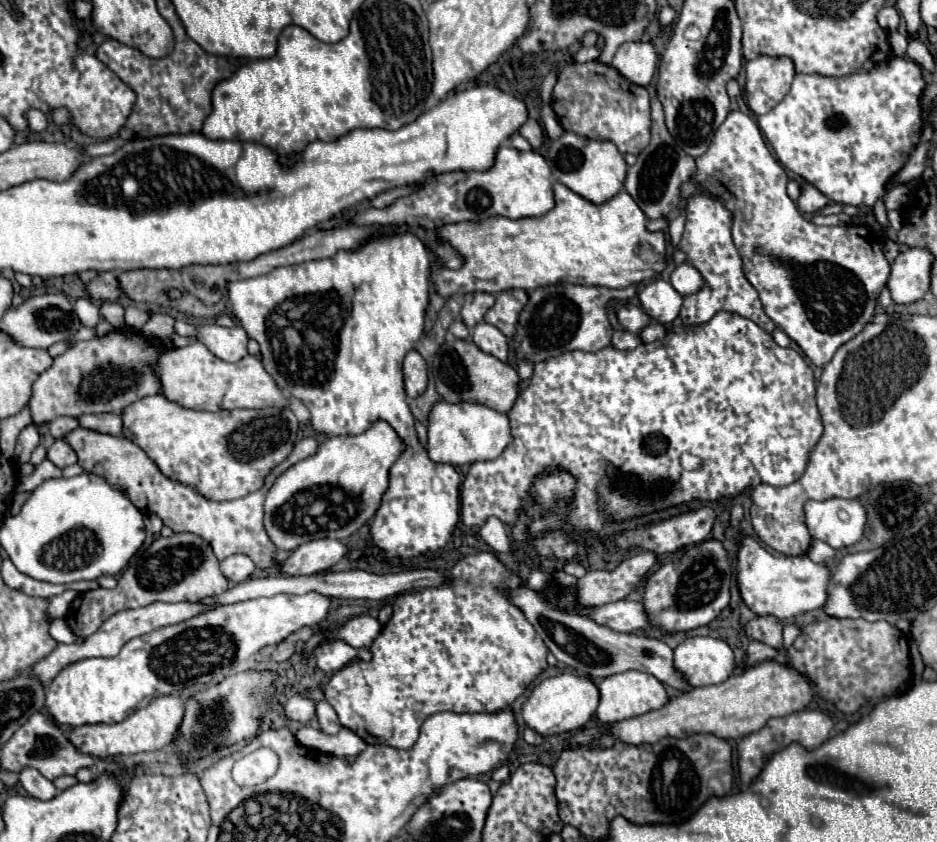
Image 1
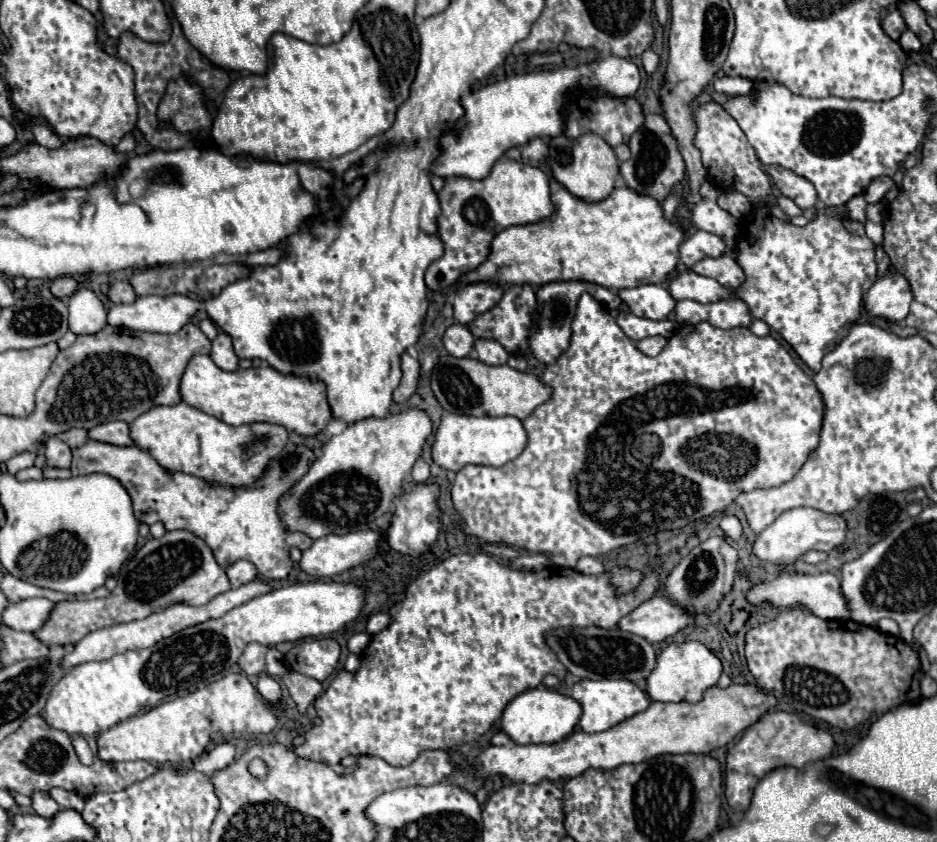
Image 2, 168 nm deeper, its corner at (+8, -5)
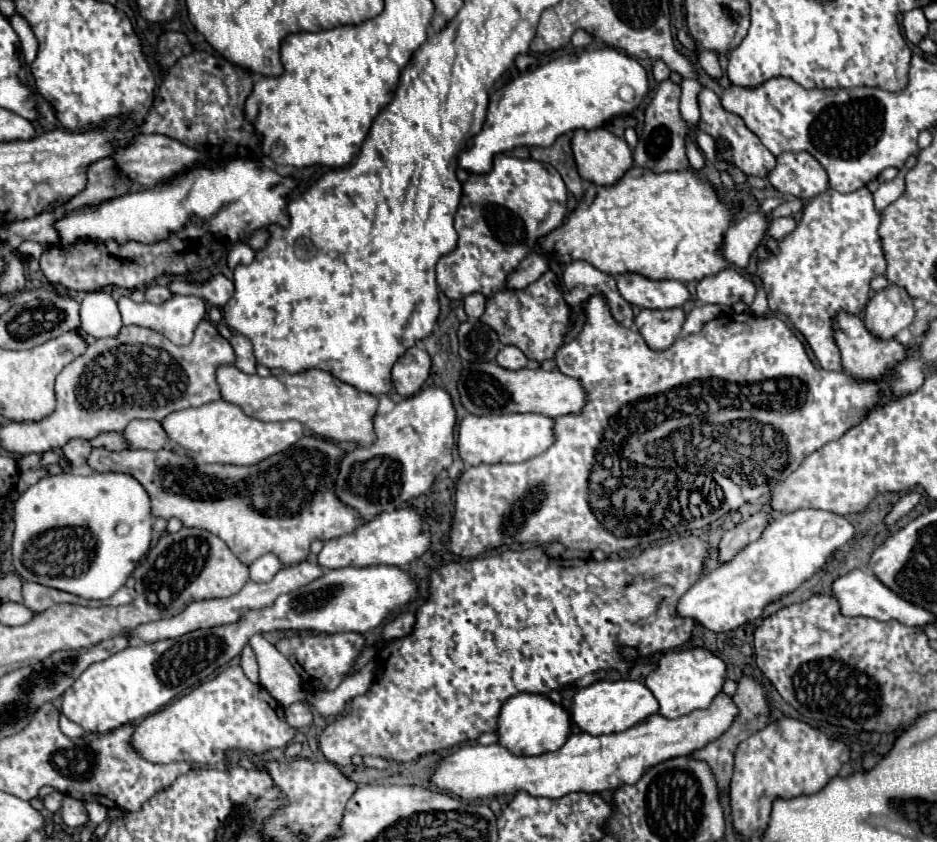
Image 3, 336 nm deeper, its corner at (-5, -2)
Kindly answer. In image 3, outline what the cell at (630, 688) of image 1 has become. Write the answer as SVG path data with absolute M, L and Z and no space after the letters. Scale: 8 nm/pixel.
M617 680L617 682L595 682L587 688L577 690L577 694L573 696L571 702L571 720L573 724L577 724L583 732L587 734L613 734L613 732L623 732L639 722L643 722L645 718L649 718L651 714L655 714L659 710L659 704L655 700L655 696L647 690L645 684L635 682L635 680Z

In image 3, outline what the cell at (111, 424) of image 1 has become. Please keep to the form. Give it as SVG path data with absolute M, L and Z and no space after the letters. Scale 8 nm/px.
M133 420L123 430L123 436L129 440L133 448L145 448L145 450L161 450L169 442L167 432L157 420Z

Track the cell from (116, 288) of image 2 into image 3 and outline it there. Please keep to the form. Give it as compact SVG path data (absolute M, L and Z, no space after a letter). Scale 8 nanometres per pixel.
M153 284L153 286L149 286L149 288L145 290L145 298L147 298L147 302L161 304L161 302L173 298L173 292L171 292L167 286L157 286L157 284Z

